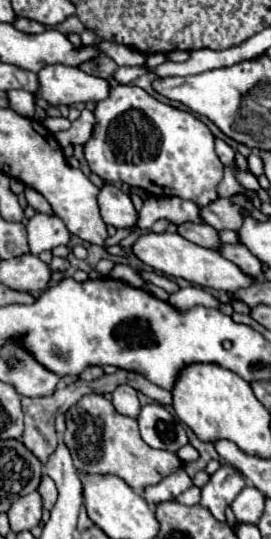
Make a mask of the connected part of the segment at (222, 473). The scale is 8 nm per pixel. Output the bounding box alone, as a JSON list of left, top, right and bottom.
[199,463,245,521]

